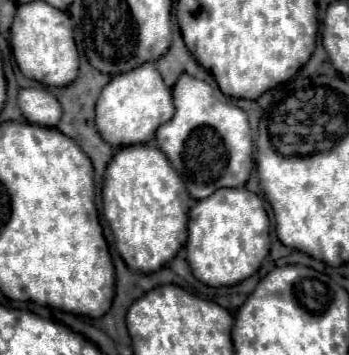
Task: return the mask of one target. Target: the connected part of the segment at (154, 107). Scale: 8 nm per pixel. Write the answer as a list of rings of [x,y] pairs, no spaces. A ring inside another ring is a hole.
[[[155,62],[141,64],[141,68],[111,78],[111,82],[101,90],[95,106],[97,130],[101,138],[111,146],[149,142],[155,136],[155,130],[167,120],[171,120],[171,116],[173,116],[171,90],[163,84],[163,78],[157,72]]]

